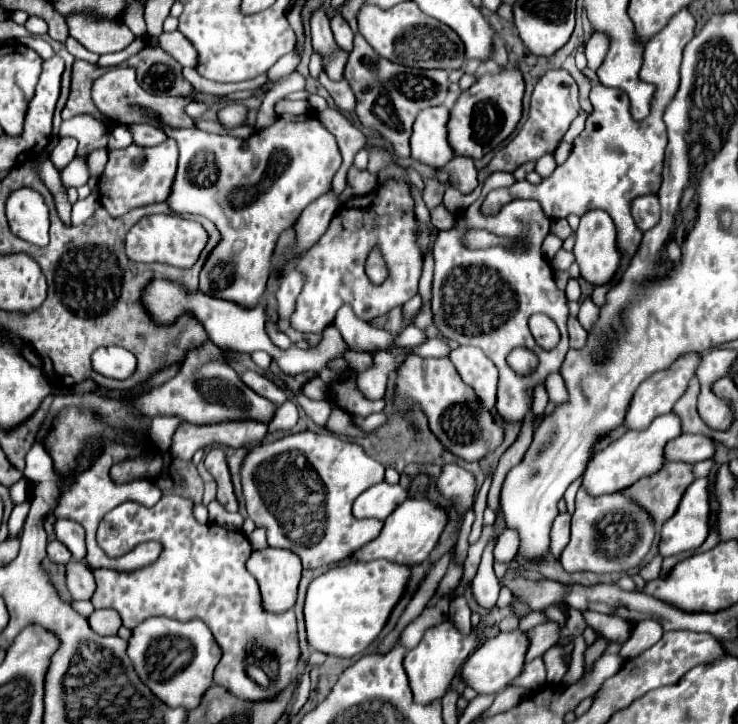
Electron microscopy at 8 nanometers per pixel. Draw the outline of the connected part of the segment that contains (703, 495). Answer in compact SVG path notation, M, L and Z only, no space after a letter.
M695 479L685 491L679 509L663 523L659 553L663 557L697 549L709 535L711 481Z

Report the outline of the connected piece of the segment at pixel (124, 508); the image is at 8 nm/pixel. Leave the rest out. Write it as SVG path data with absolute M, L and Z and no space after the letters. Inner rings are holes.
M163 495L161 501L153 507L143 507L139 503L123 503L115 507L103 517L97 529L96 539L99 547L110 557L122 556L143 541L163 543L163 553L153 565L133 573L93 569L97 591L91 603L95 605L95 609L115 609L127 629L135 629L135 625L155 615L167 615L179 621L187 621L193 617L201 619L211 629L215 641L223 651L223 659L215 669L215 683L227 687L233 695L241 699L257 701L273 697L287 685L291 685L297 661L301 657L297 639L297 619L293 609L279 615L271 615L263 609L257 579L243 565L243 553L251 553L251 543L247 541L241 529L231 531L217 523L201 525L193 517L193 503L189 499L183 499L179 495Z

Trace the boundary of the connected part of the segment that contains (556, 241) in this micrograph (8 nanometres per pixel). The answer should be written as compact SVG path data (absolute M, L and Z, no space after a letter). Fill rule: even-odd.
M549 233L542 243L542 251L547 259L551 259L562 248L562 245L563 241L557 235Z

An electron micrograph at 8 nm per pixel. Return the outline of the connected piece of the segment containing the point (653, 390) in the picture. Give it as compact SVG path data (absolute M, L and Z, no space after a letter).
M685 353L683 357L679 357L673 365L669 365L667 369L651 375L649 379L645 379L639 389L635 391L635 397L629 405L629 411L627 411L627 417L625 417L625 425L629 429L637 429L637 431L643 431L647 429L647 425L659 417L659 415L665 415L665 413L671 413L673 405L677 403L677 399L687 391L689 387L689 381L695 377L695 369L699 367L701 363L701 355L699 353Z

